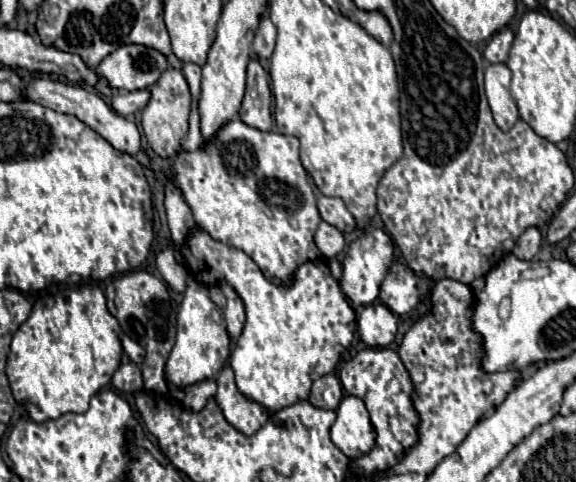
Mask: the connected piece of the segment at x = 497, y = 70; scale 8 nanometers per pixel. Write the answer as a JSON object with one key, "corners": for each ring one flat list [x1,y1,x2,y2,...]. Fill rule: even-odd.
{"corners":[[505,64,487,66,484,90,493,112,495,124,507,132,519,120,515,98,511,96,511,70]]}

